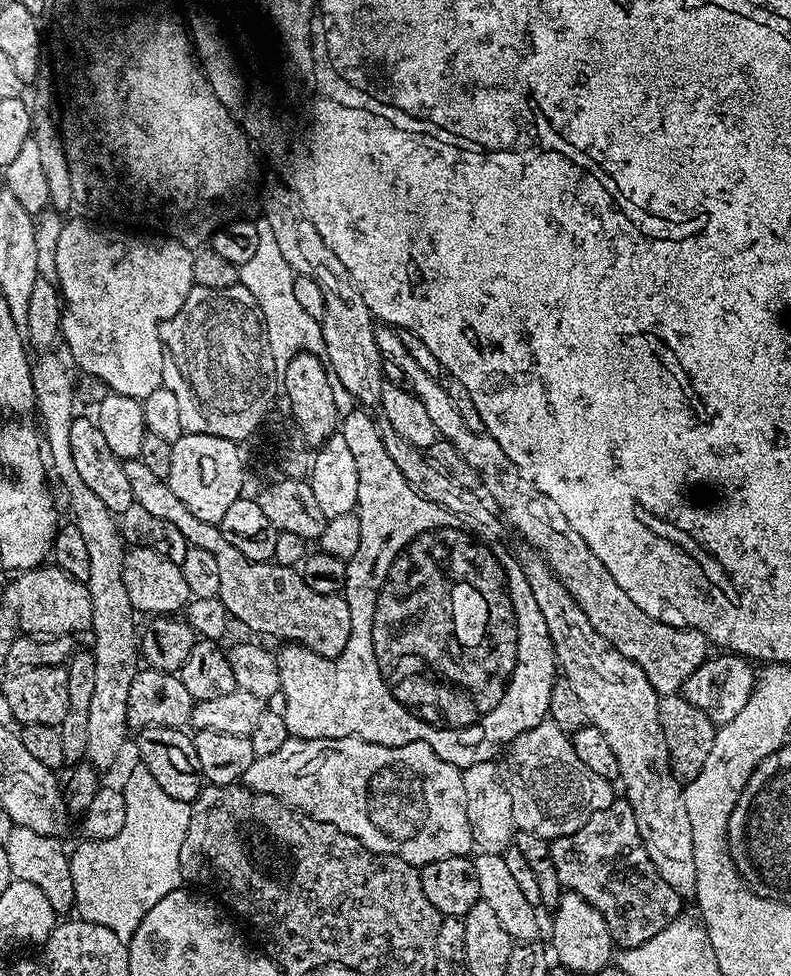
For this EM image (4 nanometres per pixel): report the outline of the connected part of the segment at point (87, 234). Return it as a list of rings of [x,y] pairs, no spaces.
[[[67,220],[60,226],[58,234],[58,246],[56,247],[56,266],[54,269],[54,280],[58,285],[62,297],[62,315],[60,317],[60,336],[62,344],[68,347],[68,352],[72,355],[72,360],[88,376],[93,376],[96,380],[101,380],[105,384],[108,392],[117,392],[123,396],[129,396],[135,400],[143,402],[154,390],[161,388],[164,382],[164,347],[160,341],[160,324],[178,310],[182,310],[182,302],[186,302],[186,294],[194,287],[192,279],[194,270],[192,269],[192,258],[194,252],[187,244],[181,244],[175,238],[163,236],[135,236],[132,232],[119,232],[116,228],[99,228],[96,224],[91,224],[88,220]]]

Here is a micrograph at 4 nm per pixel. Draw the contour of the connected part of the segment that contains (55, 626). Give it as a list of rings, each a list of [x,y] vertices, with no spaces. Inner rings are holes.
[[[55,566],[34,568],[17,575],[13,580],[16,581],[8,588],[6,604],[21,633],[36,638],[57,638],[67,632],[91,629],[92,595],[85,581],[75,580]]]

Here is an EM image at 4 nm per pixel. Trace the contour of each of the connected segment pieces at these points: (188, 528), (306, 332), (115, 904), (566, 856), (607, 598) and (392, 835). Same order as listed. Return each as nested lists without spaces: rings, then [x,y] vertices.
[[[139,458],[125,460],[124,469],[130,481],[130,490],[134,490],[135,504],[154,514],[154,518],[164,521],[169,529],[177,528],[188,539],[187,543],[191,547],[210,550],[210,554],[214,554],[218,565],[219,598],[233,621],[241,620],[254,631],[265,632],[268,636],[285,636],[285,641],[309,644],[312,647],[309,649],[317,656],[335,658],[342,654],[342,650],[346,650],[352,619],[350,606],[343,595],[314,590],[296,568],[287,568],[267,560],[254,562],[246,558],[242,550],[230,546],[230,542],[222,538],[217,525],[197,518],[175,496],[174,490],[170,490],[167,479],[153,474],[150,466],[146,466]]]
[[[260,218],[255,221],[255,225],[258,230],[258,251],[251,256],[250,262],[239,265],[240,283],[246,286],[246,290],[250,290],[250,294],[254,294],[262,310],[274,362],[277,369],[283,370],[300,352],[323,353],[324,339],[320,321],[310,318],[310,314],[302,310],[302,306],[296,299],[294,294],[296,276],[290,262],[282,258],[282,249],[278,247],[278,238],[274,238],[274,230],[270,228],[270,222],[267,218]]]
[[[142,766],[128,776],[128,781],[122,784],[124,801],[126,802],[126,826],[122,826],[120,833],[109,840],[95,841],[92,848],[80,848],[70,856],[72,865],[72,881],[74,882],[74,912],[81,920],[89,920],[98,926],[106,926],[106,930],[114,930],[122,941],[129,941],[138,930],[142,918],[166,894],[181,887],[180,851],[182,842],[186,838],[186,830],[190,826],[192,805],[189,801],[170,798],[158,782],[154,782],[154,774]]]
[[[613,799],[606,810],[598,810],[590,822],[582,826],[582,830],[574,830],[574,834],[566,834],[562,838],[551,841],[552,861],[561,885],[569,892],[577,892],[585,896],[589,902],[608,919],[608,929],[613,941],[621,949],[636,948],[658,934],[671,920],[681,915],[682,898],[658,874],[654,862],[646,854],[646,846],[638,834],[638,818],[634,818],[634,810],[627,799]]]
[[[391,326],[376,328],[376,341],[381,357],[389,365],[392,364],[398,371],[404,372],[408,378],[410,391],[418,397],[422,406],[434,418],[434,426],[441,437],[444,436],[452,443],[452,448],[461,456],[464,464],[476,468],[479,483],[484,483],[483,491],[487,499],[498,509],[499,515],[505,521],[508,520],[525,536],[527,543],[536,551],[544,555],[545,562],[554,570],[554,574],[570,590],[574,602],[582,606],[586,618],[590,618],[590,626],[602,638],[610,641],[613,648],[617,648],[626,658],[630,658],[646,674],[650,680],[650,686],[659,692],[661,696],[670,696],[679,693],[685,682],[709,659],[710,641],[708,637],[696,631],[694,628],[675,628],[669,624],[658,622],[650,618],[634,602],[630,602],[630,594],[610,578],[610,570],[598,562],[598,554],[586,546],[582,534],[566,522],[566,514],[546,498],[538,489],[532,487],[530,481],[521,476],[518,466],[506,458],[506,450],[494,442],[494,438],[487,432],[475,432],[466,426],[462,414],[458,414],[458,406],[454,406],[454,398],[447,387],[443,388],[437,377],[426,374],[418,362],[414,362],[410,350],[402,346],[400,332]]]
[[[326,736],[289,738],[274,754],[258,756],[250,770],[246,770],[242,783],[254,792],[278,798],[318,822],[332,824],[357,836],[372,852],[400,856],[406,862],[423,866],[442,858],[468,856],[473,851],[463,777],[461,769],[443,760],[421,740],[411,740],[402,746],[382,746],[358,736]]]

